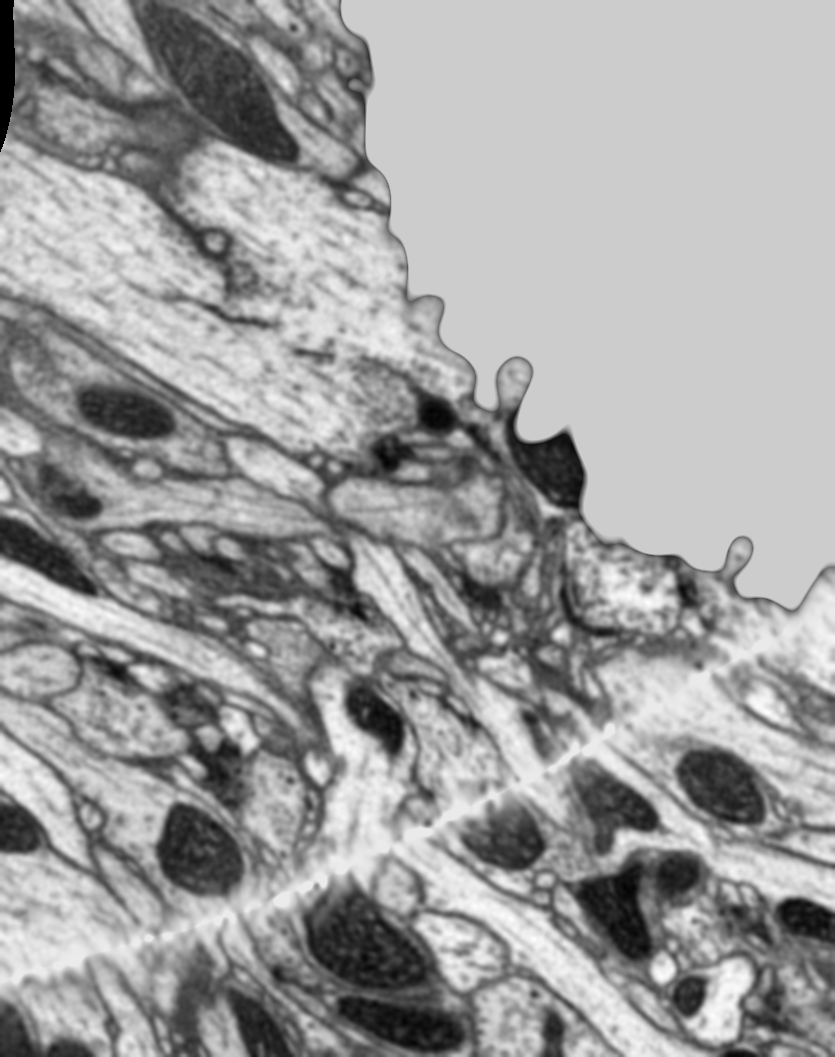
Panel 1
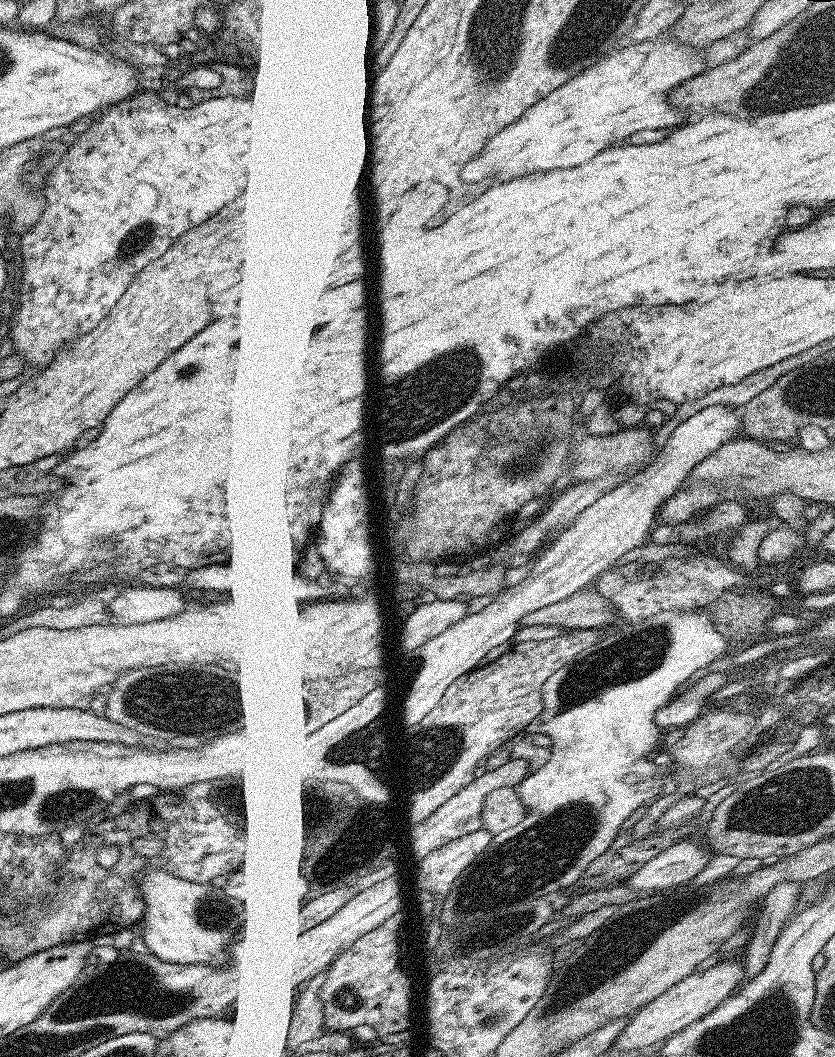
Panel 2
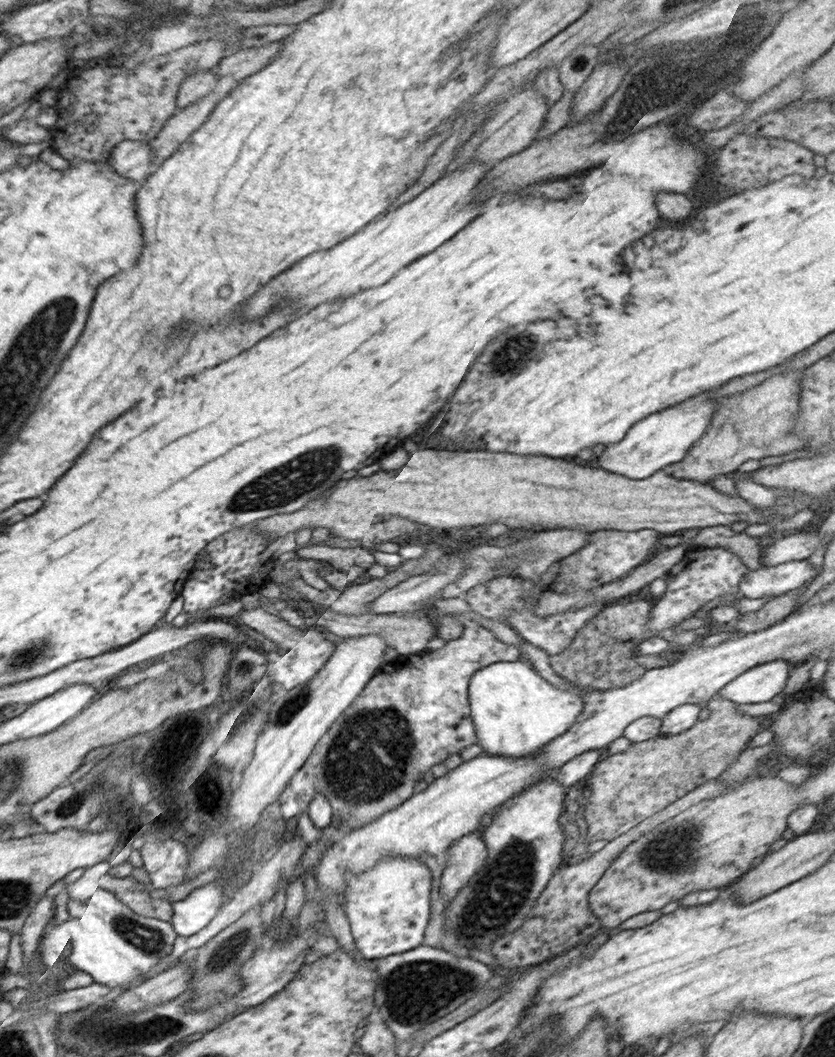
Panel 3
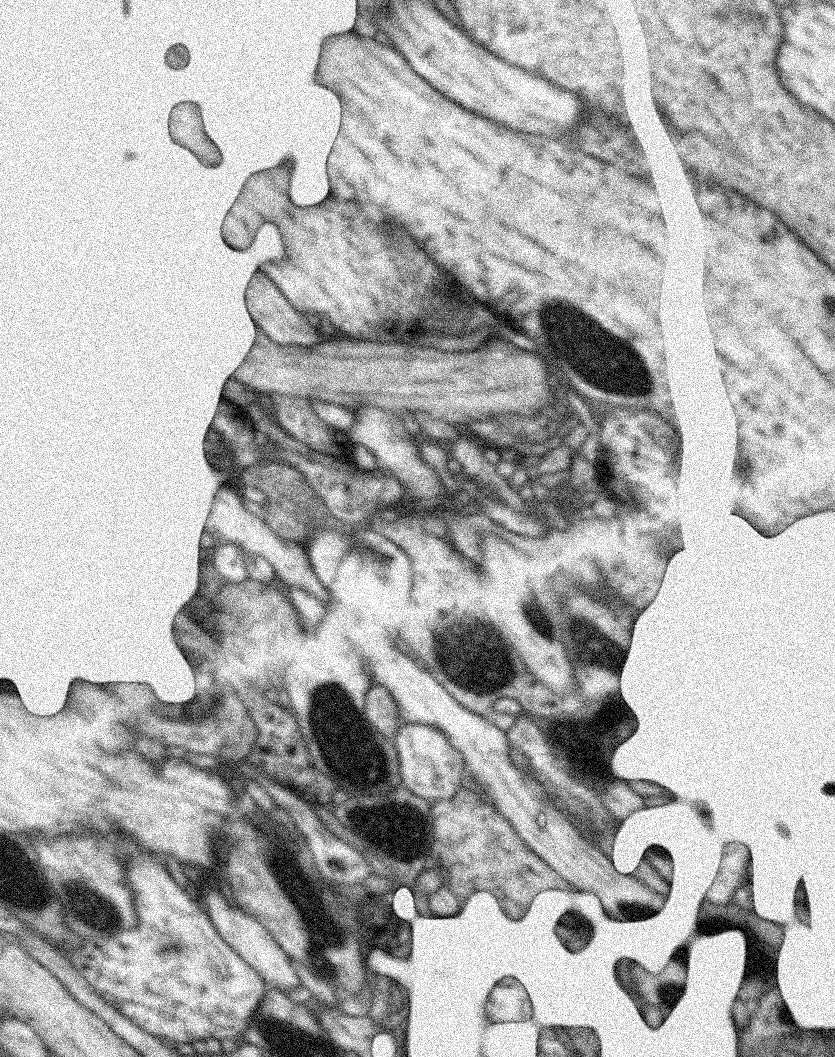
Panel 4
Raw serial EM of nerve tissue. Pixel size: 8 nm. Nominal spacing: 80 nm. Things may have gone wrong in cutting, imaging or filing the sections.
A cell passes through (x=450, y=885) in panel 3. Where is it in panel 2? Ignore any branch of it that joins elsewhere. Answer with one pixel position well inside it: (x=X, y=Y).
(x=501, y=815)

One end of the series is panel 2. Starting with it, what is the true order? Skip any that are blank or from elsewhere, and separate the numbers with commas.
2, 1, 4, 3

